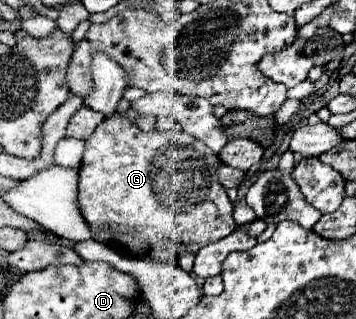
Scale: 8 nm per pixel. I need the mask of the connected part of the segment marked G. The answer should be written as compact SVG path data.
M116 112L112 118L104 120L84 144L84 160L78 182L82 216L86 218L94 240L116 246L134 258L178 264L178 258L186 250L198 252L202 246L234 232L234 206L226 196L226 188L216 180L218 164L218 156L214 156L208 146L194 136L186 132L172 134L158 130L148 134Z

